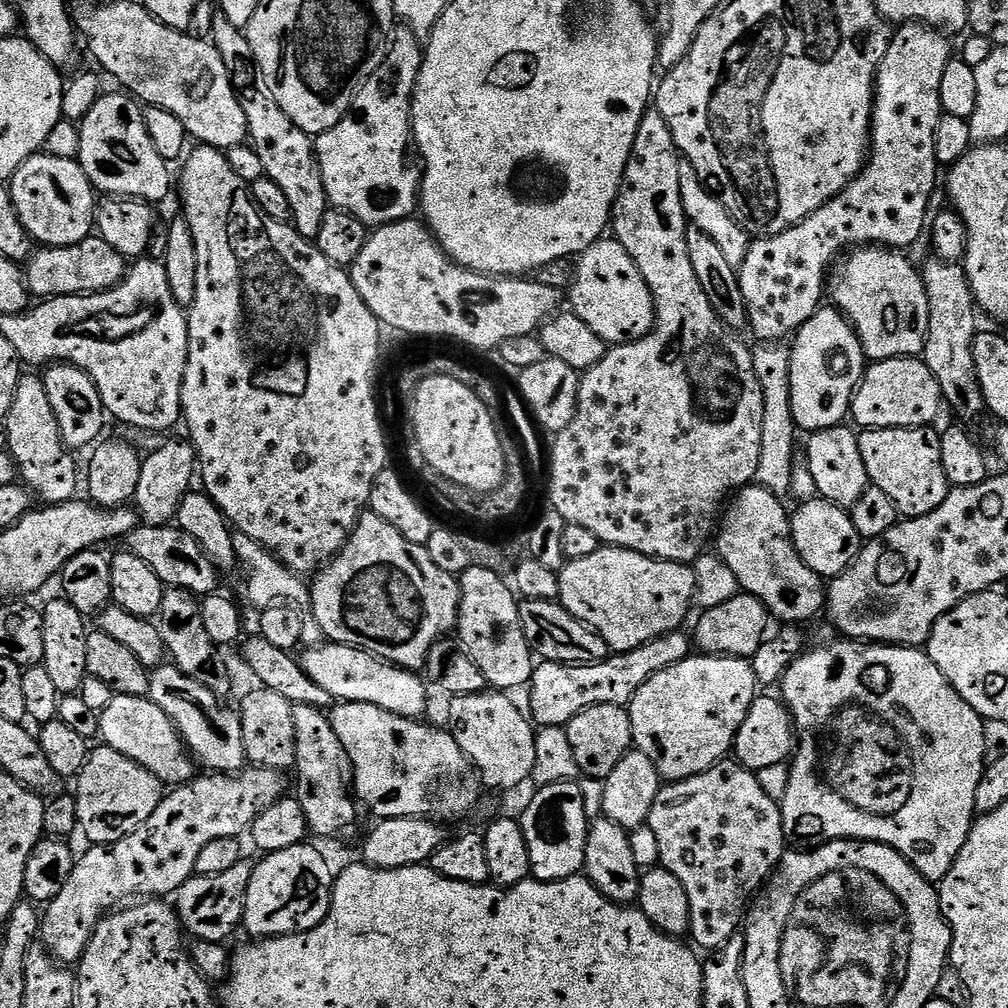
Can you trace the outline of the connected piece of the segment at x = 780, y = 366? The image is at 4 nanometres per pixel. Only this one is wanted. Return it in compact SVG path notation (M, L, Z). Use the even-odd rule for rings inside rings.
M783 341L764 342L752 351L754 374L763 396L762 446L758 450L755 483L781 498L787 497L792 491L794 464L798 460L794 446L798 429L793 422L790 406L790 352L791 345Z

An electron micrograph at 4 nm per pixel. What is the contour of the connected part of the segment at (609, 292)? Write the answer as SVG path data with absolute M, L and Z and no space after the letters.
M601 238L579 253L574 264L570 295L571 311L609 346L642 339L656 321L652 295L638 266L634 266L634 258L630 258L614 238Z

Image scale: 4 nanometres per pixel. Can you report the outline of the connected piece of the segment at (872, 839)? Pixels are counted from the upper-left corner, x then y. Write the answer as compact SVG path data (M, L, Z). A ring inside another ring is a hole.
M835 638L829 644L824 644L821 648L809 647L796 657L790 667L786 670L786 674L780 680L778 685L779 695L788 711L791 713L792 723L795 729L795 735L798 737L798 751L795 753L794 759L790 764L790 782L786 786L786 794L784 799L779 801L780 817L782 818L782 826L784 827L785 837L789 841L792 840L796 846L815 846L818 844L826 844L830 840L862 840L869 844L885 844L894 850L898 850L912 865L917 868L927 880L939 882L946 878L946 874L954 866L954 862L958 858L958 854L962 850L962 846L966 842L966 838L970 834L974 821L977 819L976 810L976 791L984 777L986 761L984 759L984 751L986 750L986 738L984 737L984 720L970 707L964 699L958 694L958 690L954 690L954 686L950 686L950 682L942 674L942 670L938 670L938 666L934 666L934 662L929 658L927 651L921 650L916 646L897 646L895 644L878 644L875 642L865 642L862 640L850 640L847 638ZM849 706L859 706L872 713L873 716L880 717L896 732L897 736L904 739L907 738L913 746L918 750L918 790L912 795L912 805L905 809L901 816L890 818L889 816L875 816L866 810L858 810L858 806L854 806L850 801L843 800L837 792L832 791L827 783L816 773L816 735L823 730L824 727L833 723L834 717L841 710Z

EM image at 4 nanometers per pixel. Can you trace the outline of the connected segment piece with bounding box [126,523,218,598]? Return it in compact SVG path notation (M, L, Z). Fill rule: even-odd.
M141 523L126 538L126 548L138 558L142 558L142 562L146 562L146 566L150 566L150 570L154 570L154 574L158 574L158 578L168 588L181 588L197 598L217 591L218 573L215 564L196 545L194 538L190 538L175 526L159 528Z

